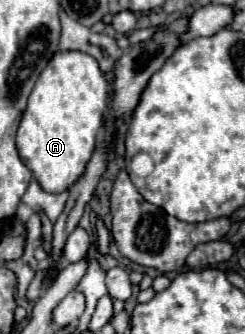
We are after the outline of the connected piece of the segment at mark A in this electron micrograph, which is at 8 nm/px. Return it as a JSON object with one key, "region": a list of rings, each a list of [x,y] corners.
{"region":[[[56,51],[30,93],[16,135],[20,159],[34,173],[44,191],[66,191],[84,173],[86,163],[94,153],[96,133],[102,127],[106,107],[108,81],[96,65],[96,59],[88,57],[88,53]]]}

